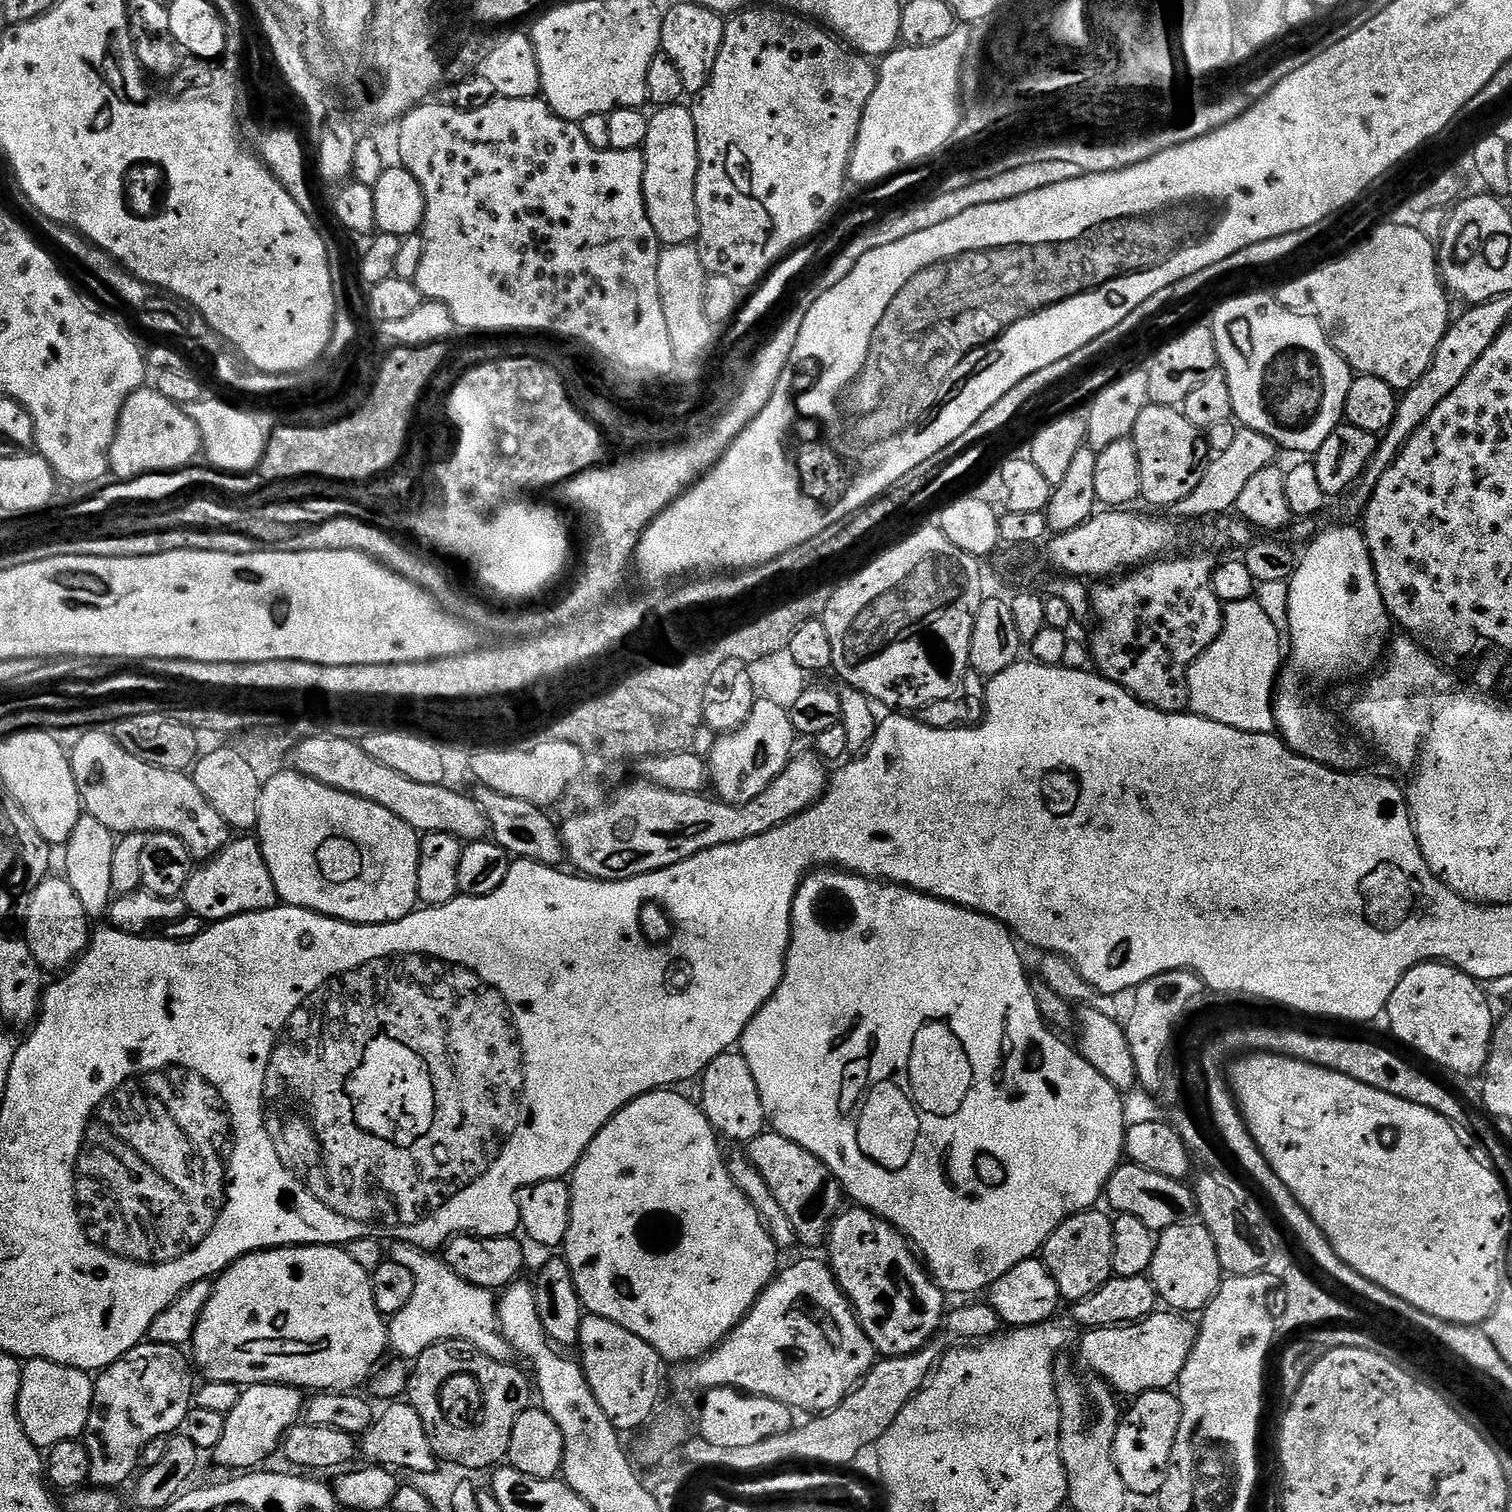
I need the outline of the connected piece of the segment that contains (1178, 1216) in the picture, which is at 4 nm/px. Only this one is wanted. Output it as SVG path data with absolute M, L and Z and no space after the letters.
M1131 1162L1121 1163L1120 1167L1114 1170L1106 1189L1106 1204L1107 1200L1107 1207L1113 1213L1139 1218L1157 1234L1165 1232L1170 1226L1187 1224L1197 1215L1196 1197L1185 1181L1154 1174L1154 1170L1146 1170Z

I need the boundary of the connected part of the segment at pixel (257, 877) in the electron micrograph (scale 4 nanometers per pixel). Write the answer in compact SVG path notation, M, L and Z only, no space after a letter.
M229 839L227 846L211 860L201 863L193 871L190 882L184 887L184 907L203 922L215 922L234 918L247 912L261 912L281 903L274 878L266 866L266 858L260 849L260 841Z

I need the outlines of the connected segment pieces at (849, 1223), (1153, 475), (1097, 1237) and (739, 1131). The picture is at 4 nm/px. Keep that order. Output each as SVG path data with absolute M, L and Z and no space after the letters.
M845 1207L828 1227L827 1248L827 1263L836 1275L844 1297L852 1303L852 1310L856 1313L856 1319L859 1320L866 1338L870 1338L873 1348L881 1357L909 1356L920 1352L937 1339L936 1331L941 1331L946 1319L946 1293L926 1271L910 1241L893 1224L887 1224L882 1217L875 1216L865 1208Z
M1150 402L1142 410L1142 414L1138 414L1138 422L1134 426L1130 439L1138 450L1140 494L1143 503L1153 504L1156 507L1153 509L1168 510L1173 504L1182 502L1182 498L1186 498L1186 494L1191 494L1208 472L1210 463L1208 437L1198 426L1194 426L1194 422L1190 422L1190 418L1184 416L1179 407Z
M1089 1210L1070 1217L1044 1243L1042 1259L1065 1301L1075 1302L1090 1298L1107 1280L1113 1279L1112 1255L1114 1254L1113 1217L1107 1211Z
M739 1051L724 1052L718 1058L714 1058L704 1071L702 1083L702 1111L725 1141L728 1139L747 1142L765 1131L766 1121L762 1110L762 1098L758 1098L758 1082L754 1082L754 1074L750 1074L750 1066L746 1066L746 1058Z

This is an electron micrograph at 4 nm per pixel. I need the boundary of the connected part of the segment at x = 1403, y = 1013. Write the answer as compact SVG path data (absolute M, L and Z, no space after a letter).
M1443 962L1415 964L1394 986L1386 1009L1392 1032L1408 1048L1457 1072L1479 1077L1492 1049L1492 1005L1481 981Z

